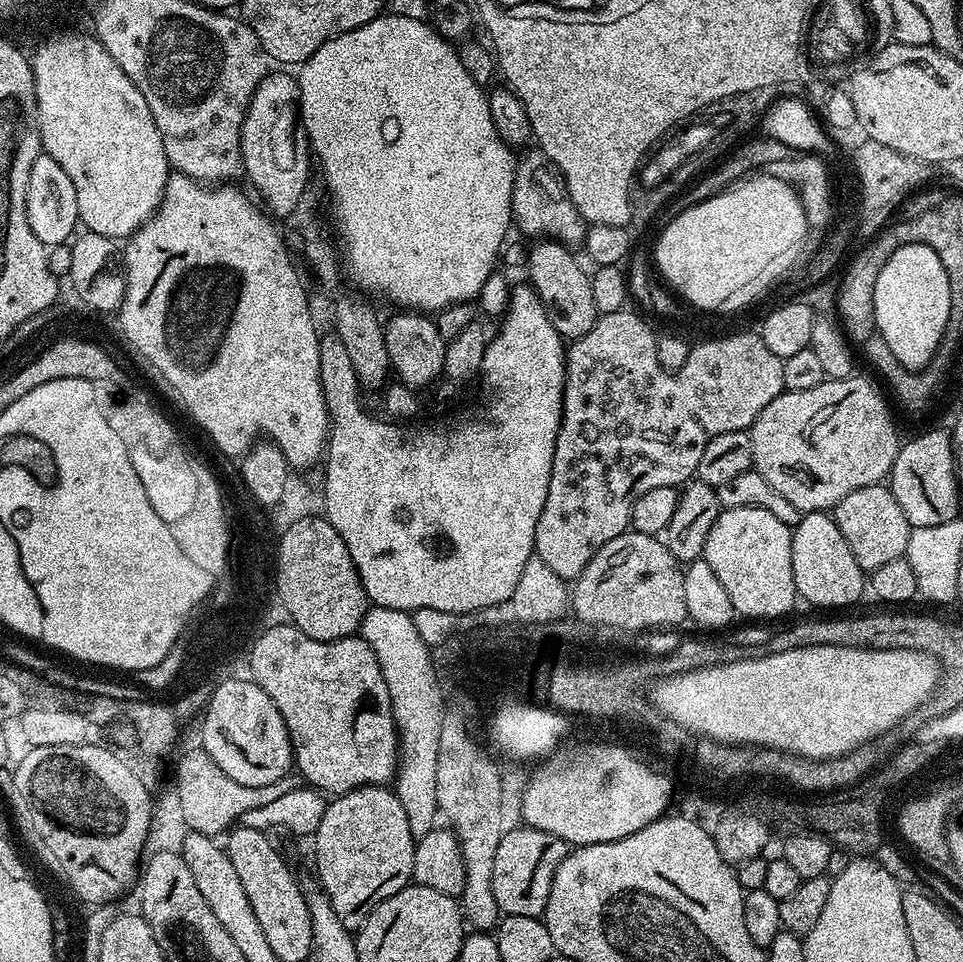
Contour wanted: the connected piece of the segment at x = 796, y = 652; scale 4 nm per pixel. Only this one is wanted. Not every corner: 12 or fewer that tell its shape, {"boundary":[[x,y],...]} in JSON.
{"boundary":[[802,646],[665,675],[700,738],[837,759],[942,679],[931,654]]}

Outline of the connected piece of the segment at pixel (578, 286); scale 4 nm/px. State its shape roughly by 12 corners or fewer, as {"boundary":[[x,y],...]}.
{"boundary":[[554,240],[528,252],[527,283],[571,342],[594,326],[591,275]]}

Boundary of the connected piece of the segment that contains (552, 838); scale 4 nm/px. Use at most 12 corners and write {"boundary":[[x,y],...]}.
{"boundary":[[517,826],[494,857],[504,916],[543,917],[562,838]]}

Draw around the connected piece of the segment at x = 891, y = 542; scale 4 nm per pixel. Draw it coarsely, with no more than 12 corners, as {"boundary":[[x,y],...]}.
{"boundary":[[887,483],[846,494],[830,515],[871,574],[904,556],[913,527]]}

